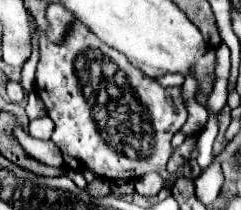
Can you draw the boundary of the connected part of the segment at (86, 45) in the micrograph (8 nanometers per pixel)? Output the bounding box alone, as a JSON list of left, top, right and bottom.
[35,22,187,180]

